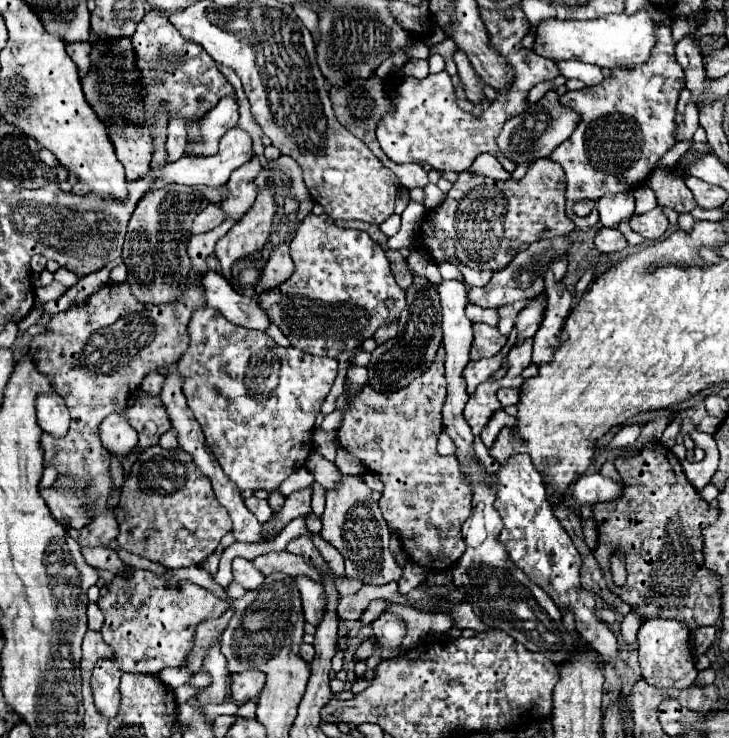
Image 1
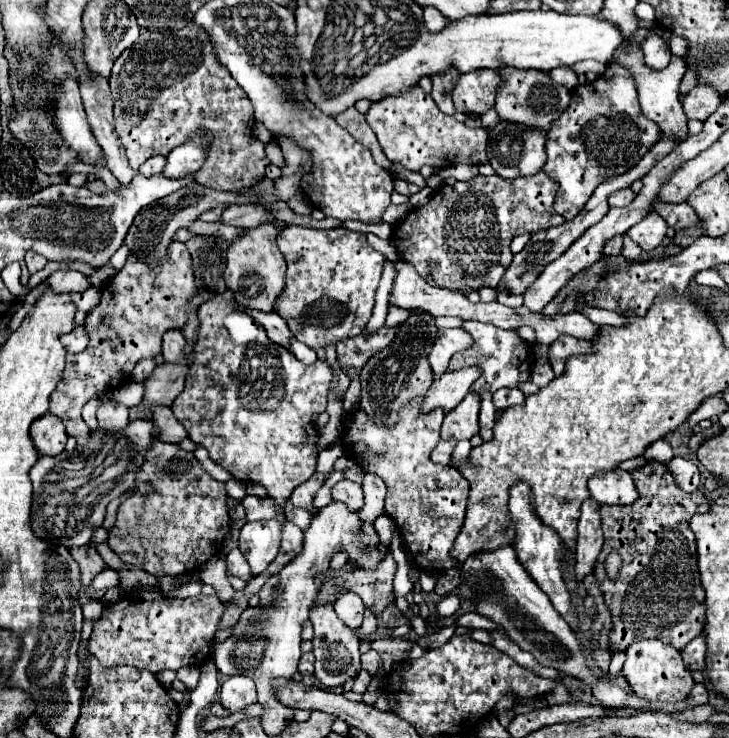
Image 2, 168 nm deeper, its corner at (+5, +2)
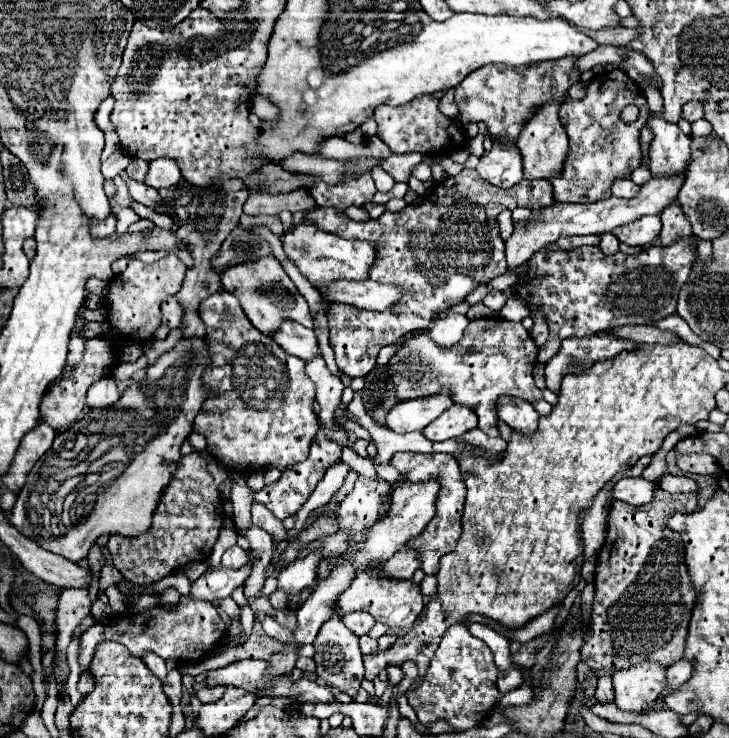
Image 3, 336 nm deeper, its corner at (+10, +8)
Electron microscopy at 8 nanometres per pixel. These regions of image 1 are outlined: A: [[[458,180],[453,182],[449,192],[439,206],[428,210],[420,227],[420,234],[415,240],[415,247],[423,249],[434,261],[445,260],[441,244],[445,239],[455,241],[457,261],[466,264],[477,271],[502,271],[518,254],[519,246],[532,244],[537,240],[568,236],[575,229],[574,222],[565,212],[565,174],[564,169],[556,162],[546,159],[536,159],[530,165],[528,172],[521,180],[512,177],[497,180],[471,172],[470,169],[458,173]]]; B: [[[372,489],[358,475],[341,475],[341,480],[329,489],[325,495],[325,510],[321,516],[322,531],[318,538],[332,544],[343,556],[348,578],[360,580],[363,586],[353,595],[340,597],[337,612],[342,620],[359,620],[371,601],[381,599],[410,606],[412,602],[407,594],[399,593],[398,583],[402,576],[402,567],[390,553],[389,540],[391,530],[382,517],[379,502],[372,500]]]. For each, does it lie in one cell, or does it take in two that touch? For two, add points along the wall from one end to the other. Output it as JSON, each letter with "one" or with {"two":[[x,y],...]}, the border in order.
{"A":"one","B":{"two":[[396,581],[393,580],[380,585],[363,585]]}}

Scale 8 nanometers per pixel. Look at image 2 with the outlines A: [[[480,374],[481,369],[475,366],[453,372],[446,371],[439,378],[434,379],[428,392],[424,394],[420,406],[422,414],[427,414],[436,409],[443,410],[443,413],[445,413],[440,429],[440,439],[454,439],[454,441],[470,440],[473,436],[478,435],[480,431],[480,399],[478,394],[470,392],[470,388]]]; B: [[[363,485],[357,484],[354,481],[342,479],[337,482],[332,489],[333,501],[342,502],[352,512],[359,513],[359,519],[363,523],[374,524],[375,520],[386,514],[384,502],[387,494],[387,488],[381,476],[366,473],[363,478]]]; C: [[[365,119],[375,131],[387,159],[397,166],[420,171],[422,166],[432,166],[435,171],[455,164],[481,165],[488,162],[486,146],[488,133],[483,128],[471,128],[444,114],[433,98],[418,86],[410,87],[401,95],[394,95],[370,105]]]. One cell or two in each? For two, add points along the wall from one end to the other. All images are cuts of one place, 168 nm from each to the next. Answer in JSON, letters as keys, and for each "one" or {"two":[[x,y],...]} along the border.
{"A":{"two":[[469,390],[456,406],[445,413]]},"B":{"two":[[362,485],[363,505],[357,512]]},"C":"one"}

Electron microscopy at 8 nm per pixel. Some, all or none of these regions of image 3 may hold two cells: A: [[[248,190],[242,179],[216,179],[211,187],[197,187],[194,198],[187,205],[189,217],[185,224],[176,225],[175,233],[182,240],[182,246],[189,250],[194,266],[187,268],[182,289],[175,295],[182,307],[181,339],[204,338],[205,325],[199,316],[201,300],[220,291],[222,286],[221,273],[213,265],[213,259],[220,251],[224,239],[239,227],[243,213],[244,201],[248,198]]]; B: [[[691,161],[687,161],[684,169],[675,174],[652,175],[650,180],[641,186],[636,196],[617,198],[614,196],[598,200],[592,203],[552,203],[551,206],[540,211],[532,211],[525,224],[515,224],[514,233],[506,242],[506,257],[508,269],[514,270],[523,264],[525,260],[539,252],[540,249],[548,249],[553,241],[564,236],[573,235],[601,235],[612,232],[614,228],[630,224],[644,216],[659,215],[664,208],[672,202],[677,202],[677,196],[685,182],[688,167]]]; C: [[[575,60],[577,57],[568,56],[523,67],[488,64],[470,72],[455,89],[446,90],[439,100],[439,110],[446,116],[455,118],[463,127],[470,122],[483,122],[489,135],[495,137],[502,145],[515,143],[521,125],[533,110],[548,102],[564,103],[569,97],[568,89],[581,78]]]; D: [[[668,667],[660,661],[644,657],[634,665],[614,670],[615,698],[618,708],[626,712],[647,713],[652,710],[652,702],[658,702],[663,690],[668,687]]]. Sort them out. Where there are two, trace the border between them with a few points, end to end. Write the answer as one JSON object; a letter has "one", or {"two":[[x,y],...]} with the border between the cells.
{"A":"one","B":"one","C":{"two":[[455,89],[454,100],[458,110],[455,117]]},"D":"one"}

